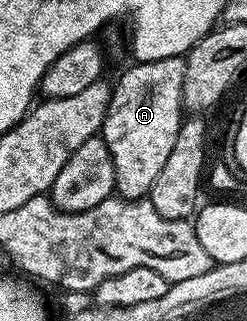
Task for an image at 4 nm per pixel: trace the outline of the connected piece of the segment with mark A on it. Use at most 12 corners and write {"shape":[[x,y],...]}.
{"shape":[[184,57],[132,63],[102,136],[115,192],[147,198],[186,119]]}

